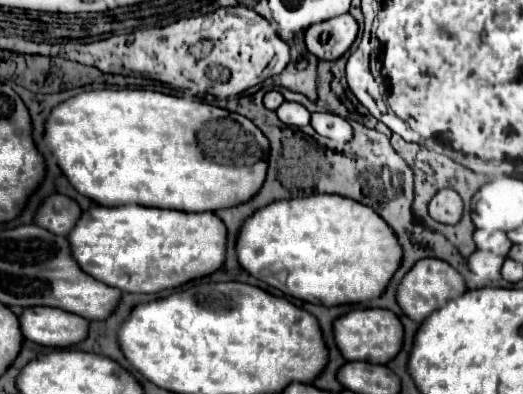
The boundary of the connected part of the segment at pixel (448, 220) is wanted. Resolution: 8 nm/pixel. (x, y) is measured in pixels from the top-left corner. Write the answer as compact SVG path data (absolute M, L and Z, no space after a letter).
M444 188L430 200L428 210L430 216L442 224L458 224L462 218L464 202L458 192L454 192L452 188Z

